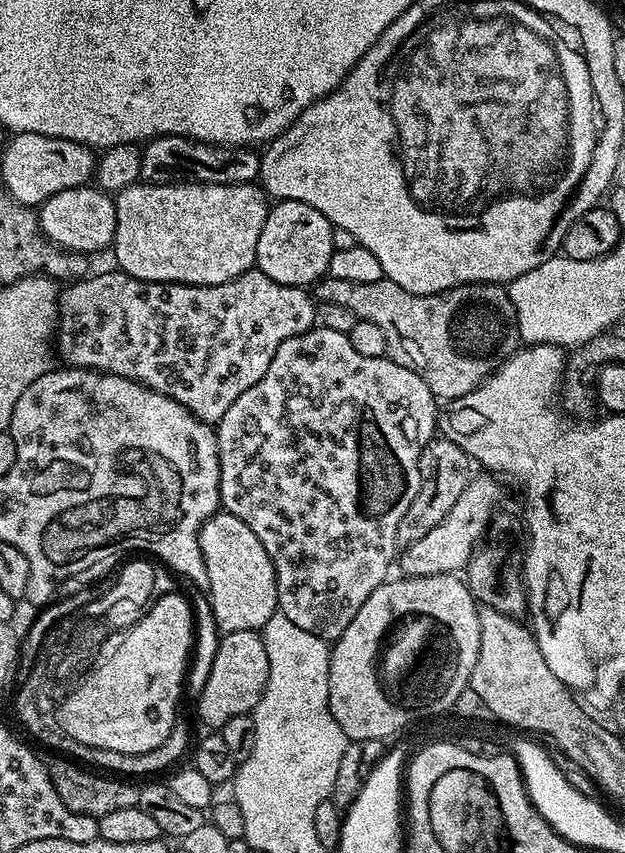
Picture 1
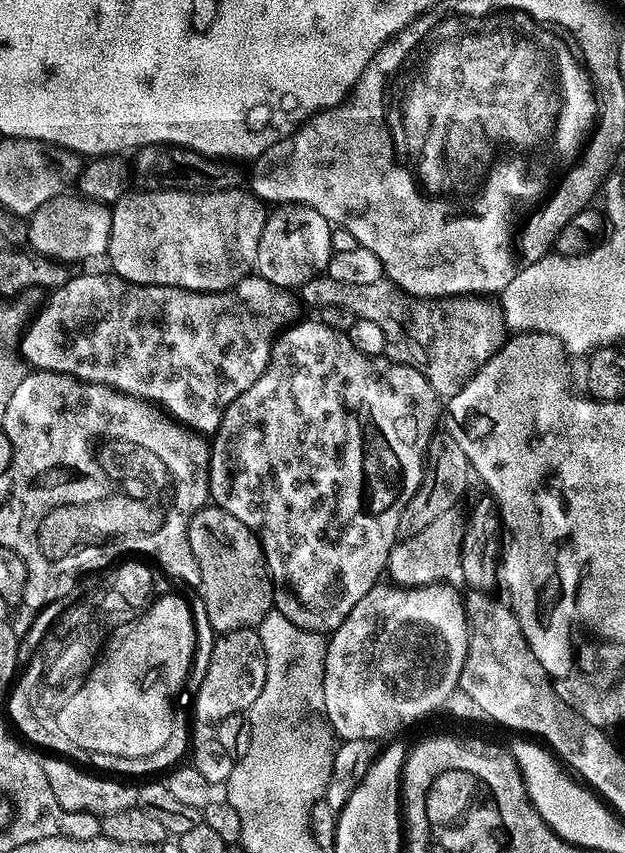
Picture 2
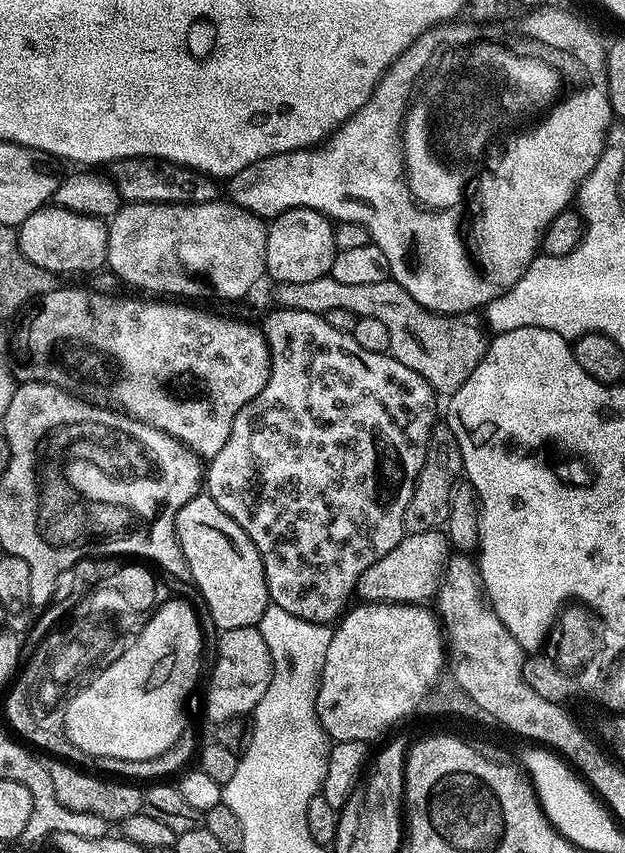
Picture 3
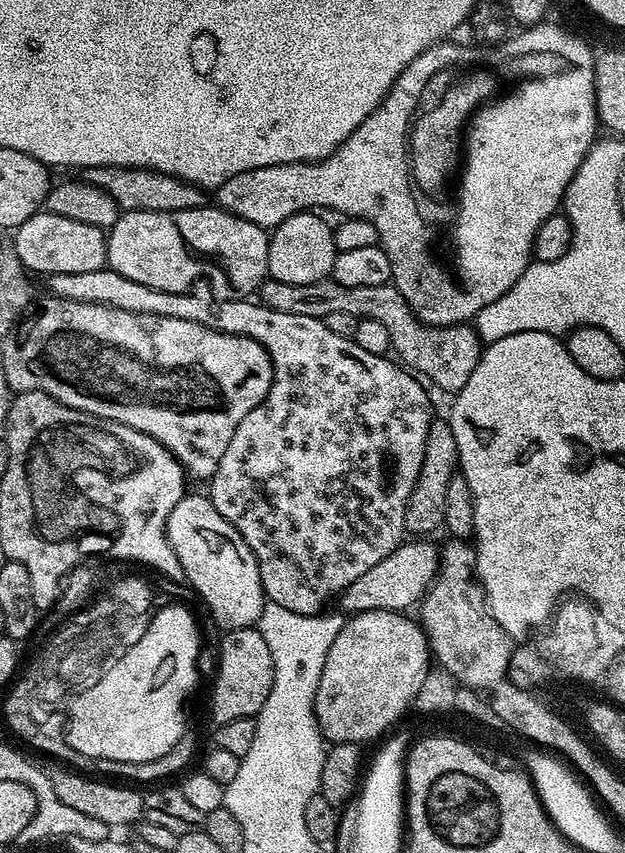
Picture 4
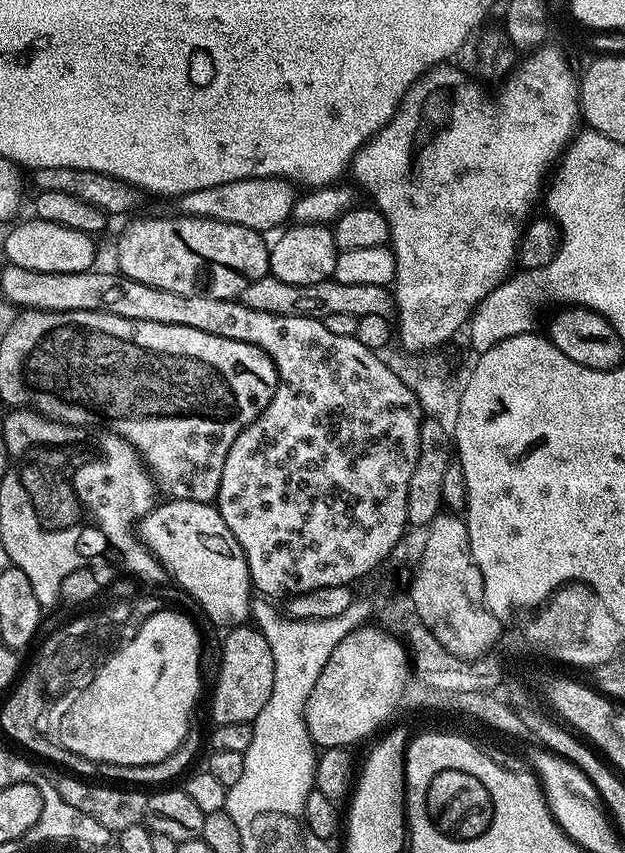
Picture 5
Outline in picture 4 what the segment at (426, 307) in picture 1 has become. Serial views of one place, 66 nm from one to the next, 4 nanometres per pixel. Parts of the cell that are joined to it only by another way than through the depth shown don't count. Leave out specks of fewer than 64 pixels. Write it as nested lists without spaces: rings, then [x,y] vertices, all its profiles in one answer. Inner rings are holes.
[[[268,278],[261,284],[261,294],[263,303],[282,313],[302,314],[315,320],[326,314],[354,314],[362,320],[374,318],[374,322],[382,322],[382,326],[390,330],[392,352],[413,373],[419,374],[425,381],[433,380],[449,394],[458,393],[462,386],[466,386],[470,374],[474,374],[474,366],[478,366],[480,361],[482,341],[471,323],[446,326],[424,324],[416,317],[416,310],[408,305],[404,295],[391,282],[382,286],[342,286],[331,278],[309,284],[290,284]]]

